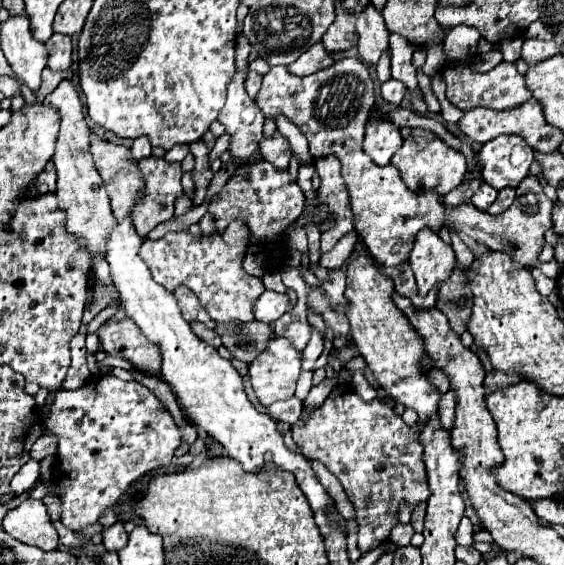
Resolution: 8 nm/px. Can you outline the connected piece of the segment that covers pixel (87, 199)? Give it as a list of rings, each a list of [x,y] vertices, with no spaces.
[[[62,81],[56,87],[56,91],[52,91],[44,99],[44,105],[56,107],[62,115],[62,123],[60,123],[60,131],[58,131],[58,139],[56,139],[56,153],[54,153],[52,161],[56,165],[56,173],[58,173],[56,197],[60,201],[60,207],[66,207],[68,231],[72,235],[76,235],[76,239],[80,239],[80,243],[84,243],[84,247],[88,247],[92,257],[96,257],[96,255],[104,257],[104,247],[106,247],[112,227],[116,225],[116,217],[112,215],[110,199],[104,189],[102,177],[92,163],[90,129],[84,119],[80,95],[70,81]]]

